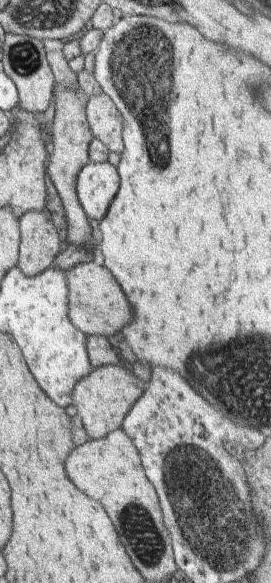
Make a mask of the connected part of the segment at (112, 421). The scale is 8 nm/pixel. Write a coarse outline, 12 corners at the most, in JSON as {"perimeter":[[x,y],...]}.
{"perimeter":[[127,364],[93,368],[73,389],[89,437],[121,424],[147,383]]}

